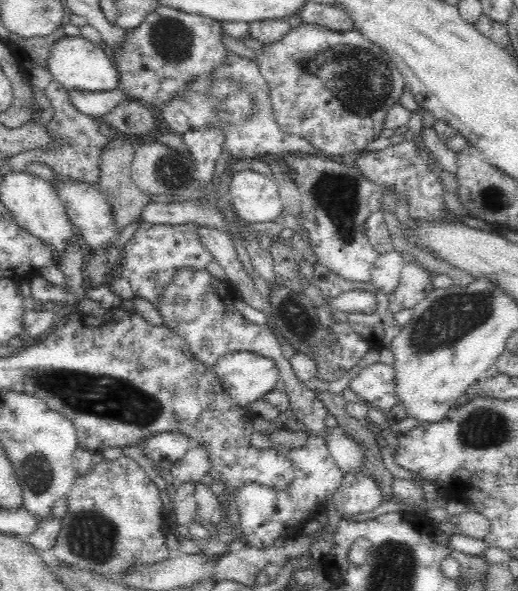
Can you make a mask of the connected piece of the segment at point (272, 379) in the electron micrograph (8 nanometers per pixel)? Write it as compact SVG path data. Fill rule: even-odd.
M251 351L223 355L212 369L225 391L242 409L254 401L264 399L279 380L275 361Z

